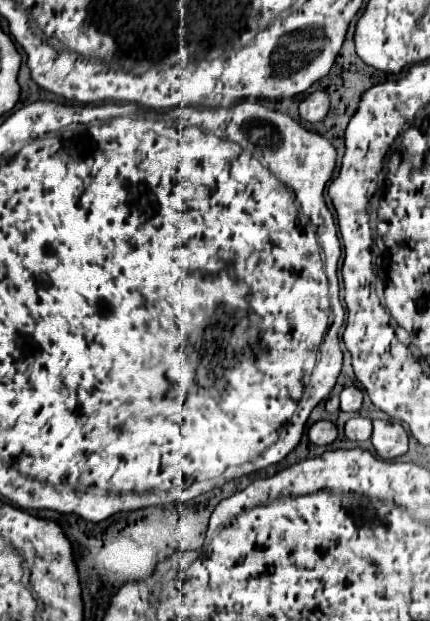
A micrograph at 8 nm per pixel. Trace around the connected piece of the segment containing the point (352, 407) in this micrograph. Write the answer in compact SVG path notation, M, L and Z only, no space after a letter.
M345 388L341 392L341 410L343 412L357 412L361 408L361 402L363 402L363 392L359 388Z

